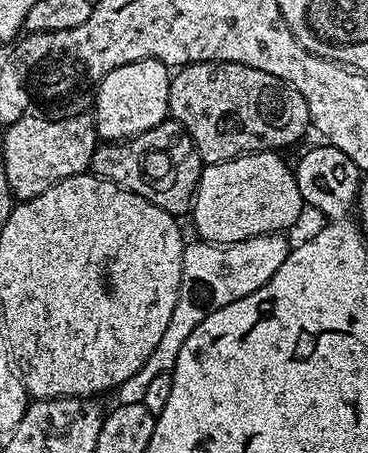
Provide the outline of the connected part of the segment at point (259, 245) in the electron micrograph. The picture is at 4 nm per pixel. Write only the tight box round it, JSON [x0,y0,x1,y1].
[114,234,290,403]

